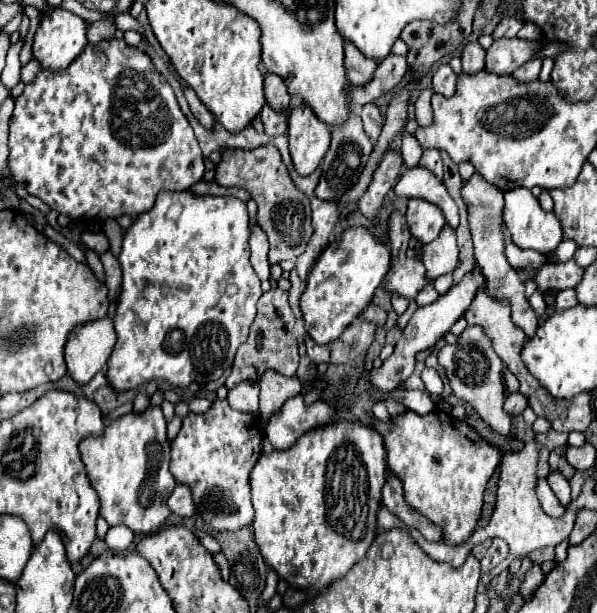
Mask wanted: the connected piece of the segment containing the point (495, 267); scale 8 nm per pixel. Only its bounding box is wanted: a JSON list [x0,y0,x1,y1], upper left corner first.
[461,173,539,337]

